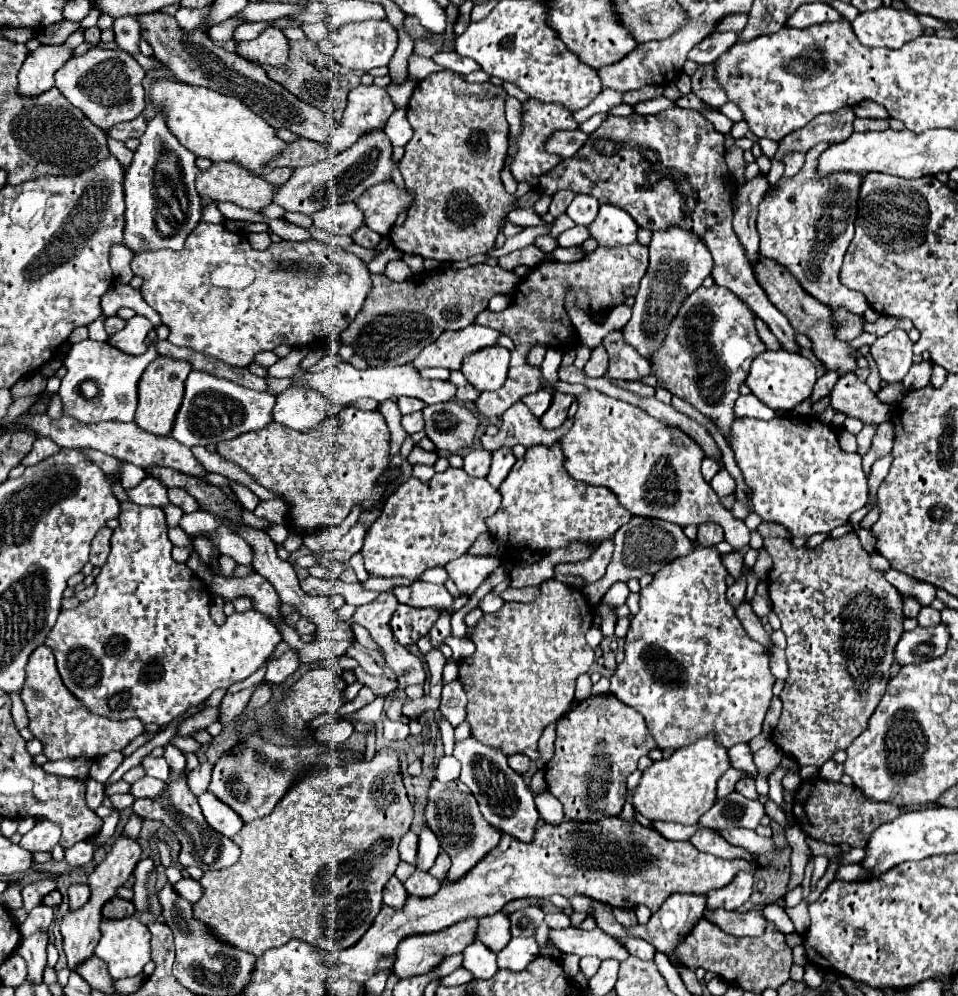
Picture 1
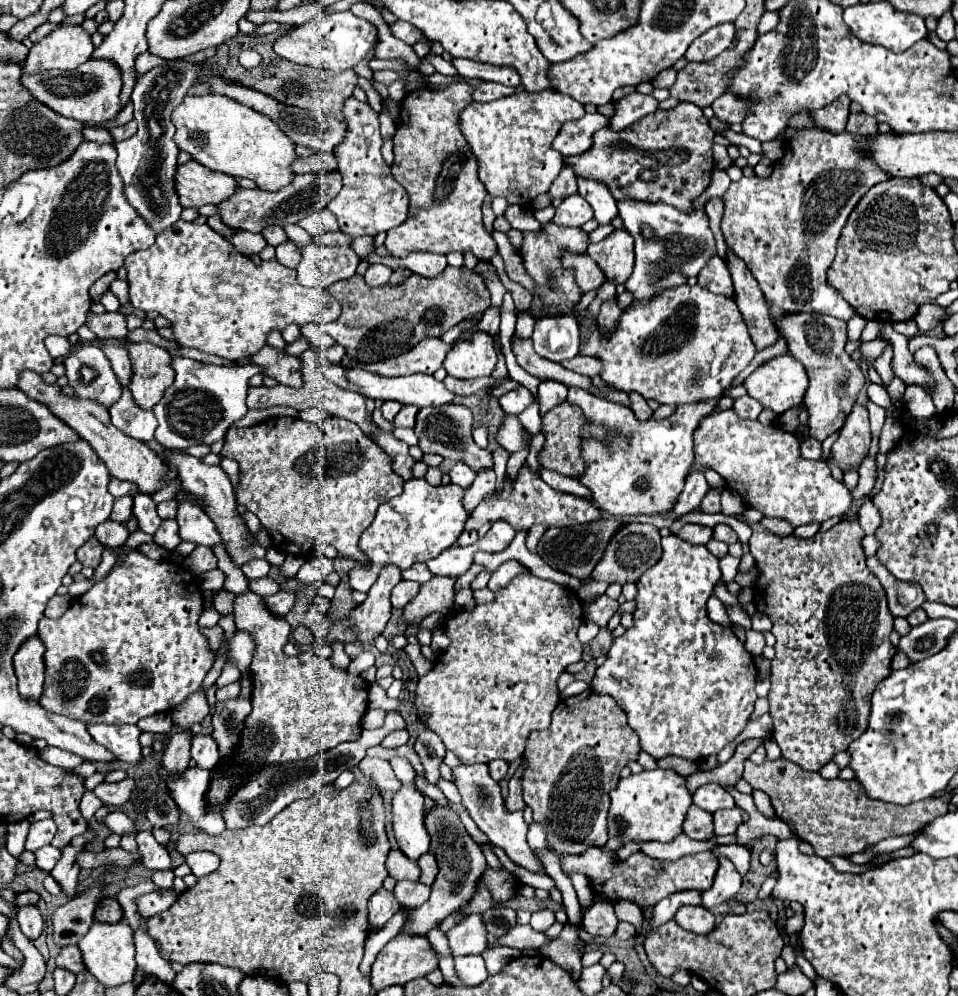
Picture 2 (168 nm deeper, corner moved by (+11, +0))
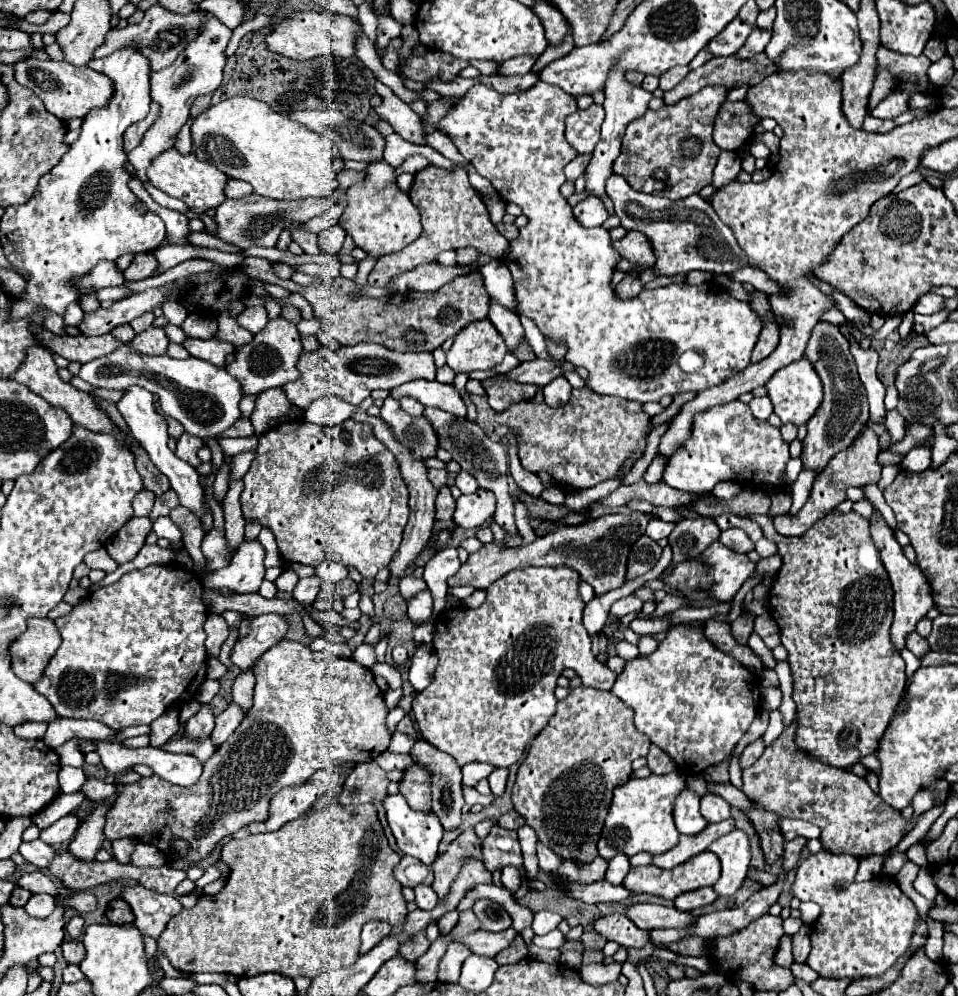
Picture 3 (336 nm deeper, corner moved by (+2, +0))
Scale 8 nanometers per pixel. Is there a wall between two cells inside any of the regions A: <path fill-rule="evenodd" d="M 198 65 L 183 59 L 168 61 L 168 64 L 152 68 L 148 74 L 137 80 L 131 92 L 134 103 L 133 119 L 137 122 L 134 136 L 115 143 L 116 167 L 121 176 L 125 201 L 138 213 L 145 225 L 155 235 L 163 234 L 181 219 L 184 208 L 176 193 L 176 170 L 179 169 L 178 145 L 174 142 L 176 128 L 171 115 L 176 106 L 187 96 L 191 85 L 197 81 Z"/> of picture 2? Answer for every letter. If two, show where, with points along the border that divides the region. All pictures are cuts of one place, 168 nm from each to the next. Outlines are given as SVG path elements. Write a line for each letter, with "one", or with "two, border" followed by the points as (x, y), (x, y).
A: one

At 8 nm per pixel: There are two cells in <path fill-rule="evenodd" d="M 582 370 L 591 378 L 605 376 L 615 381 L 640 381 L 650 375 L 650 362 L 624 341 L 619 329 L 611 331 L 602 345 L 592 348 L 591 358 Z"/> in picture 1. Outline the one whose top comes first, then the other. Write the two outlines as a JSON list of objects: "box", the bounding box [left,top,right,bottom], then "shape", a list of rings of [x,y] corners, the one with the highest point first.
[{"box":[602,329,650,381],"shape":[[[619,329],[607,334],[602,340],[602,346],[608,355],[605,378],[615,381],[640,381],[650,375],[648,359],[624,341]]]},{"box":[585,345,608,378],"shape":[[[599,345],[596,348],[592,348],[591,358],[585,364],[585,375],[591,378],[600,377],[605,375],[605,371],[608,366],[608,355],[604,346]]]}]

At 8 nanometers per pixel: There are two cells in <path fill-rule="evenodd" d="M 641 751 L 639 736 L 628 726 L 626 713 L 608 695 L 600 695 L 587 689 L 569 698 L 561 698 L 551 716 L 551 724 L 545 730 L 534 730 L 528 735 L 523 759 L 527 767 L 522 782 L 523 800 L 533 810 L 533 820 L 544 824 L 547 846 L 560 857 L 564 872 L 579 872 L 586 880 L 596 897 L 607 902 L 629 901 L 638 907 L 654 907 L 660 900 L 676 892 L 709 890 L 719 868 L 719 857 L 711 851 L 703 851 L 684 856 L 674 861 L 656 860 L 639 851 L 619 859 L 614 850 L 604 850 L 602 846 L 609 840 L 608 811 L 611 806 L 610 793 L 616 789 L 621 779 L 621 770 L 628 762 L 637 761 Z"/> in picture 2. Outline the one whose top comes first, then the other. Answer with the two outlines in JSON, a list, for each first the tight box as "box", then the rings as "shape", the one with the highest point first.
[{"box":[522,689,640,855],"shape":[[[587,689],[578,696],[560,699],[551,716],[550,726],[528,735],[522,757],[527,763],[522,782],[523,800],[532,808],[533,820],[544,824],[549,849],[559,855],[580,854],[590,846],[606,844],[609,840],[610,793],[621,779],[621,770],[627,767],[628,762],[637,761],[640,751],[639,736],[628,726],[626,713],[612,696]]]},{"box":[560,846,719,907],"shape":[[[590,846],[580,854],[562,854],[560,866],[564,872],[579,872],[586,880],[596,897],[607,902],[629,901],[638,907],[654,907],[660,900],[676,892],[709,890],[719,868],[719,857],[711,851],[703,851],[684,856],[674,861],[656,860],[639,851],[619,859],[614,850],[604,850],[602,846]]]}]

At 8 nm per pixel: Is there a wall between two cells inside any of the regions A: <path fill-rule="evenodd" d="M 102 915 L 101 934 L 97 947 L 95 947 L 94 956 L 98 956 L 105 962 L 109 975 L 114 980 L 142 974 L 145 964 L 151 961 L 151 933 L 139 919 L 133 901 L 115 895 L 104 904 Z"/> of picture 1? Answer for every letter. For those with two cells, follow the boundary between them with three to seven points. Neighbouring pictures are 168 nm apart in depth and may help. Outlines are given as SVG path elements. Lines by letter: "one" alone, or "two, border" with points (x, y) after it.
A: two, border (136, 915), (120, 919), (103, 919)

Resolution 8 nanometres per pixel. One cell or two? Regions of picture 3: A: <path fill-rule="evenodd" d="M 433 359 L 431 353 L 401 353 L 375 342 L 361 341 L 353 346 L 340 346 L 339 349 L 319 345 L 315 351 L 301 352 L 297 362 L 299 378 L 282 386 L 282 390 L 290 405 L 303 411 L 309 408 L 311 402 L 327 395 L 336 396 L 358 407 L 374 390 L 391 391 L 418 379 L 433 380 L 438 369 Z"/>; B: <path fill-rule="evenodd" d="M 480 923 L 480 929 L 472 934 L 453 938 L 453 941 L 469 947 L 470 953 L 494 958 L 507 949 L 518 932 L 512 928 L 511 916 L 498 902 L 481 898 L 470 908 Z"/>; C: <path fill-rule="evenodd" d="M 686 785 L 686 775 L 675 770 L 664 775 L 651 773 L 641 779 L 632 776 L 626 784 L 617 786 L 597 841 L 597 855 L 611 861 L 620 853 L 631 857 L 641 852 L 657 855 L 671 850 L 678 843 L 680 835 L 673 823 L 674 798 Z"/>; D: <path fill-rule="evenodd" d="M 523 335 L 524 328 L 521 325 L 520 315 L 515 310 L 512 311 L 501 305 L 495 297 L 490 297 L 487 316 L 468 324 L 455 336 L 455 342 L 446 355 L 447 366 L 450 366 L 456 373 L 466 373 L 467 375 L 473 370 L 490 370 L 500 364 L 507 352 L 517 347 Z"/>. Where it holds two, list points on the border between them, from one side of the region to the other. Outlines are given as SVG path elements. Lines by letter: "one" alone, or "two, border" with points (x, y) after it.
A: one
B: two, border (511, 927), (500, 932), (480, 929)
C: one
D: two, border (485, 317), (502, 337), (509, 351)

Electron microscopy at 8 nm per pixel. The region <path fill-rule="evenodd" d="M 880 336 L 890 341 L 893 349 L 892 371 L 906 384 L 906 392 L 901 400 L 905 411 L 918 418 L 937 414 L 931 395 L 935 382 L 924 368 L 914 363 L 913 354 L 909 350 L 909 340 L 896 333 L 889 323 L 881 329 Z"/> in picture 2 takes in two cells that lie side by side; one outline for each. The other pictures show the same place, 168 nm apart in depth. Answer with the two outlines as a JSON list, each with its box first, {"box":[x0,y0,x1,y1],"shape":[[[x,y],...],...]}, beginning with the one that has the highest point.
[{"box":[880,323,934,393],"shape":[[[889,323],[881,329],[880,336],[891,343],[893,349],[892,371],[894,375],[903,380],[906,387],[919,385],[925,387],[929,393],[933,393],[934,380],[924,368],[914,363],[914,357],[909,350],[909,340],[894,331]]]},{"box":[901,385,937,418],"shape":[[[919,385],[908,386],[903,397],[901,401],[903,401],[905,411],[910,415],[918,418],[928,418],[937,414],[934,402],[932,402],[932,395],[925,387]]]}]

